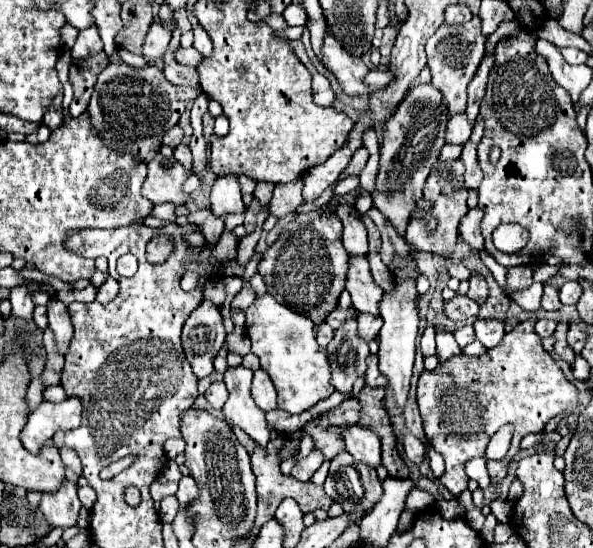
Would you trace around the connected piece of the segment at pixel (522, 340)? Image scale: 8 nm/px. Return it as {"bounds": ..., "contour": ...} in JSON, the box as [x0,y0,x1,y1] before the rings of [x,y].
{"bounds":[417,320,577,496],"contour":[[[525,320],[507,332],[499,346],[489,352],[475,358],[457,354],[439,362],[433,372],[423,370],[419,376],[417,404],[423,418],[423,430],[433,450],[445,458],[445,472],[439,482],[453,496],[467,490],[469,478],[465,474],[465,462],[475,456],[485,456],[491,436],[501,426],[513,426],[513,440],[503,460],[487,460],[491,484],[507,476],[507,466],[527,434],[541,432],[551,418],[563,412],[571,414],[577,408],[577,388],[567,382],[559,364],[543,350],[541,338],[533,326],[535,320]]]}

